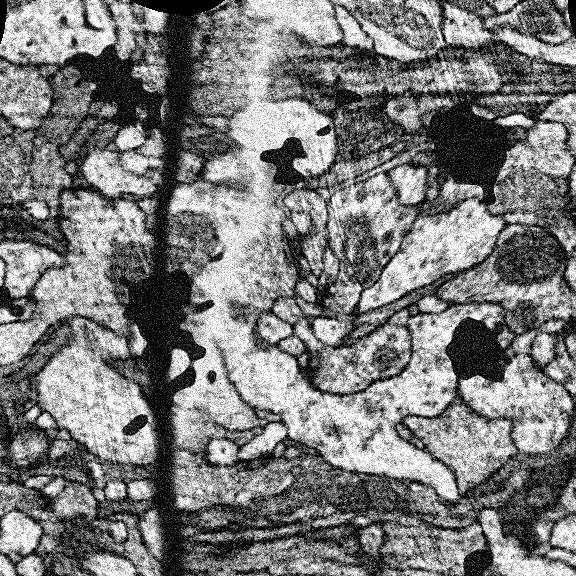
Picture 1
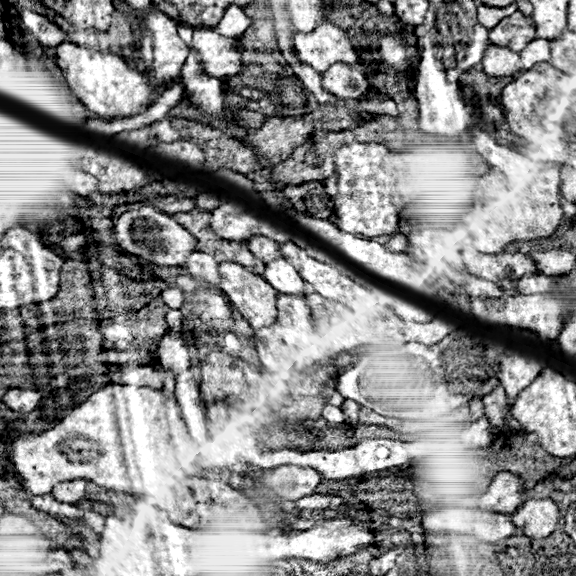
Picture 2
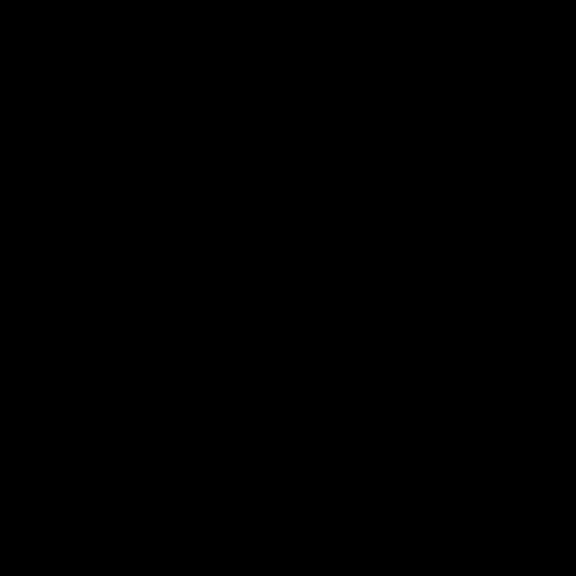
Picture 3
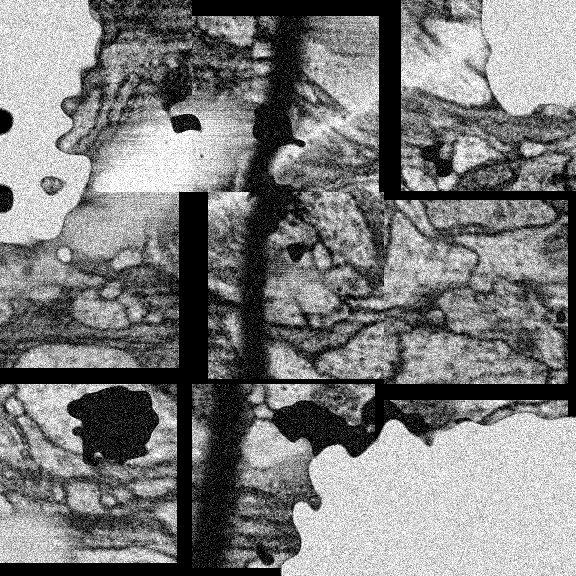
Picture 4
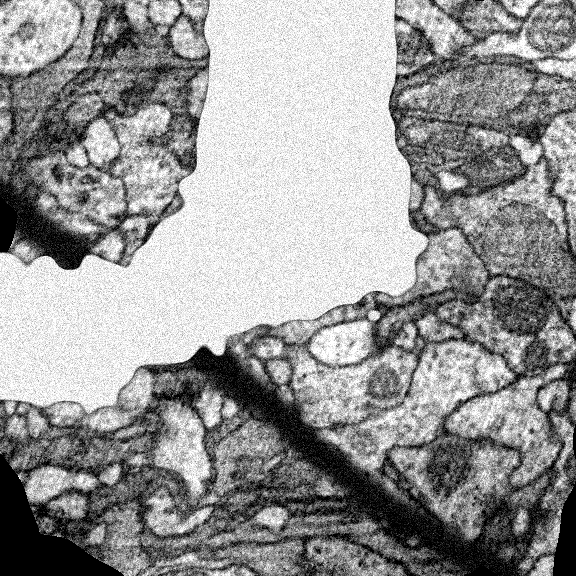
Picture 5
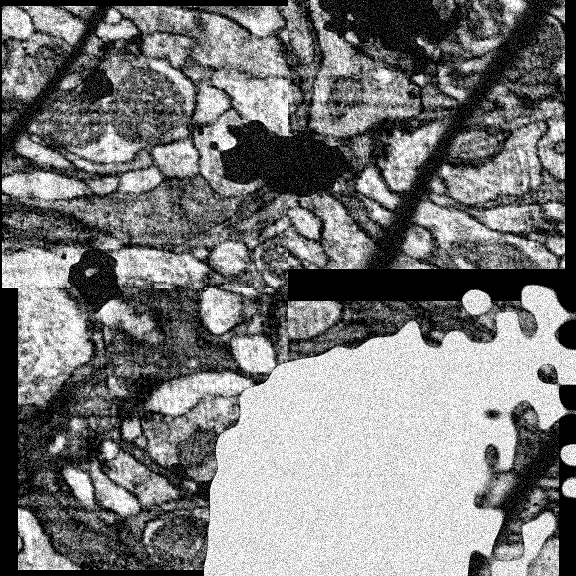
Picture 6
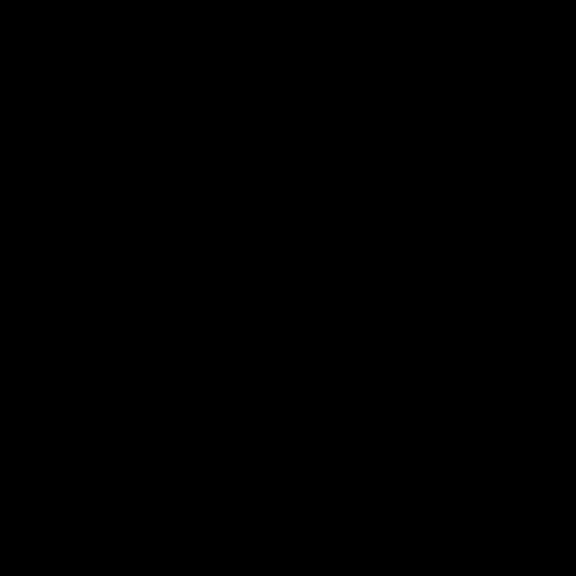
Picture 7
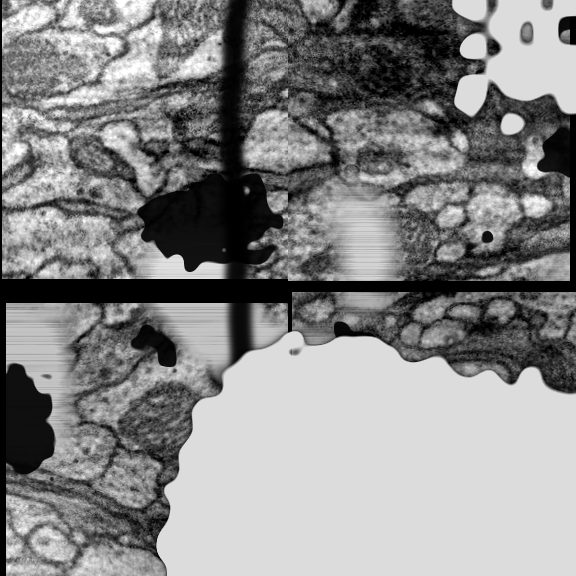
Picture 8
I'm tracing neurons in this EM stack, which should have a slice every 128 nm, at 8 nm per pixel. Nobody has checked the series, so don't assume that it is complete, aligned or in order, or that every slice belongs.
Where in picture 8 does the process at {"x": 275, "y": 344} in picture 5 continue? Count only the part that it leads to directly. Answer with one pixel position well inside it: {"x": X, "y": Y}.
{"x": 319, "y": 310}

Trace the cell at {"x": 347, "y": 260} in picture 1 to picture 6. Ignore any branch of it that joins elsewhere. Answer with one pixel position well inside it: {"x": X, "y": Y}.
{"x": 372, "y": 184}

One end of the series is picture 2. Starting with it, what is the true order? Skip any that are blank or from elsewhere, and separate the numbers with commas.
2, 6, 8, 4, 1, 5

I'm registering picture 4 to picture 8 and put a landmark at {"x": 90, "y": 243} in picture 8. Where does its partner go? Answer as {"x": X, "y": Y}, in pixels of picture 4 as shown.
{"x": 490, "y": 258}

